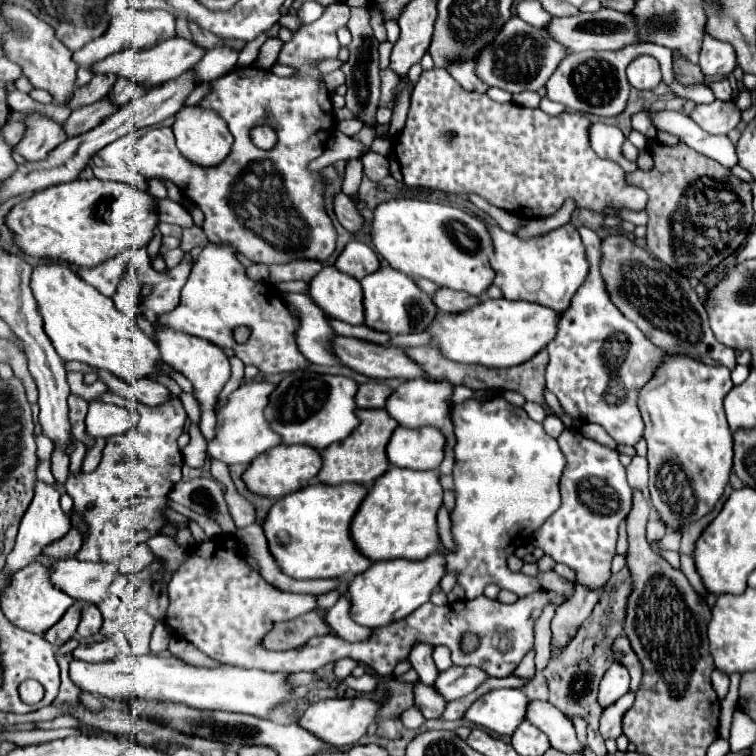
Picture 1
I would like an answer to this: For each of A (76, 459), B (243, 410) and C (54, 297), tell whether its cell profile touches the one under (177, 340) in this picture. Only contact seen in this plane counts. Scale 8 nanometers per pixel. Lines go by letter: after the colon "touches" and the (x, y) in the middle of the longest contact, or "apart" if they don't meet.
A: apart
B: touches (215, 429)
C: touches (159, 349)

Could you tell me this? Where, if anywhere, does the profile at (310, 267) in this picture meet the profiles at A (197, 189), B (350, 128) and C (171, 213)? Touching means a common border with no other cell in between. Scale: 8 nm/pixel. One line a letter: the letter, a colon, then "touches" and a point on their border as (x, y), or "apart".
A: touches (295, 260)
B: apart
C: apart

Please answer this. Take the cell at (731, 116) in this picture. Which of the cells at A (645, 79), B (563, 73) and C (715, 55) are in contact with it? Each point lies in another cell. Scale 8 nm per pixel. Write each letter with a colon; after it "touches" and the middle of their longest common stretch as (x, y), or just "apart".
A: apart
B: touches (705, 103)
C: apart

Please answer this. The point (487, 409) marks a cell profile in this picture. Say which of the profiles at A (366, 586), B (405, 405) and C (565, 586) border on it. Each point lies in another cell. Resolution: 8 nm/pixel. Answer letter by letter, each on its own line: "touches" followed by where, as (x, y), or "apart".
A: touches (445, 559)
B: touches (455, 439)
C: touches (538, 582)

